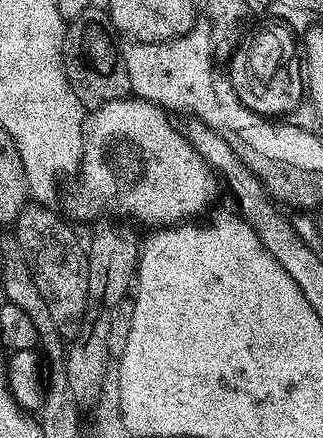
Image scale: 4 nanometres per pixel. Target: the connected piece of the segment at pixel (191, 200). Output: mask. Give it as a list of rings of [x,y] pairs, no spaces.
[[[127,98],[101,104],[83,119],[78,197],[74,200],[76,215],[94,216],[106,211],[114,215],[111,217],[125,218],[130,222],[139,220],[142,224],[158,224],[154,226],[177,226],[198,218],[217,198],[220,180],[215,169],[194,148],[189,135],[170,121],[169,115],[171,113],[163,105],[151,100]]]

